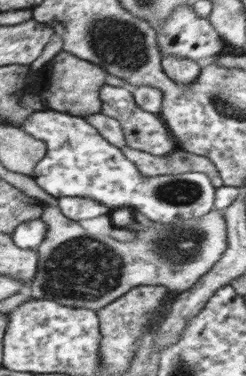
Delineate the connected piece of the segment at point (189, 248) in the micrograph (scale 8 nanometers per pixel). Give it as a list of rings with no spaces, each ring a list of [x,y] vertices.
[[[45,204],[44,215],[40,218],[47,222],[49,231],[46,239],[36,249],[39,253],[39,269],[30,286],[31,297],[56,301],[70,308],[90,309],[96,313],[139,286],[164,286],[174,295],[186,292],[219,263],[230,246],[226,217],[222,211],[216,209],[196,218],[178,218],[178,222],[170,224],[153,222],[149,227],[144,227],[138,223],[136,227],[130,228],[134,233],[138,233],[132,241],[118,241],[108,235],[89,234],[56,205]]]

